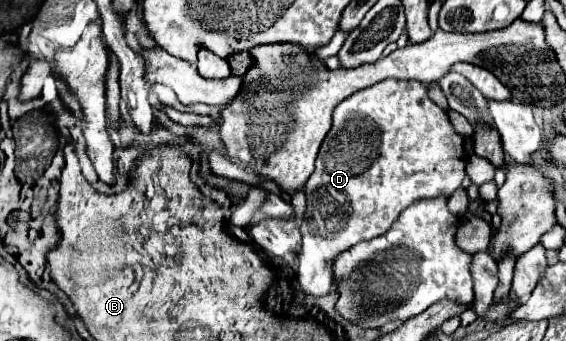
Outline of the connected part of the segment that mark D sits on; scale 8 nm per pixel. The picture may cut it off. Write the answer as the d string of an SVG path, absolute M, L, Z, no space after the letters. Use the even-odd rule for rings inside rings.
M384 80L384 82L378 82L370 88L364 88L364 90L358 90L356 94L348 96L346 100L342 100L336 110L334 110L334 124L330 128L330 132L326 134L322 146L320 146L320 152L318 152L318 158L316 158L316 170L312 172L312 176L308 178L308 182L304 184L304 192L306 192L306 198L308 198L308 206L306 206L306 212L304 212L304 222L302 222L302 252L298 254L298 284L302 288L304 294L310 294L310 296L324 296L328 294L330 286L332 286L332 280L334 280L334 274L332 274L332 264L334 260L338 258L338 254L342 254L344 250L348 250L350 246L362 242L362 240L372 240L376 236L382 236L390 224L398 218L398 212L402 212L402 208L406 208L408 204L412 204L414 200L418 198L426 198L426 196L452 196L452 192L462 184L462 178L464 178L464 166L466 166L466 154L464 154L464 138L460 134L454 132L446 112L436 106L428 94L426 94L426 86L422 82L398 82L398 80Z

